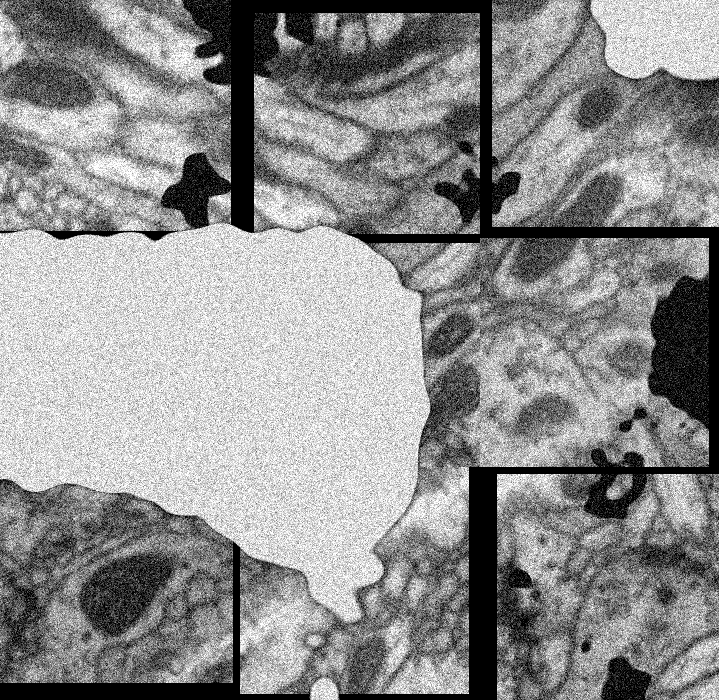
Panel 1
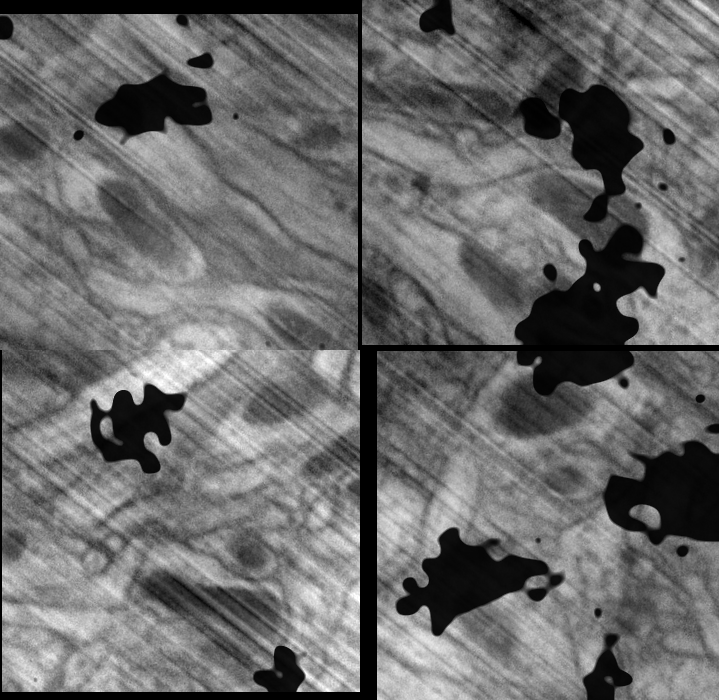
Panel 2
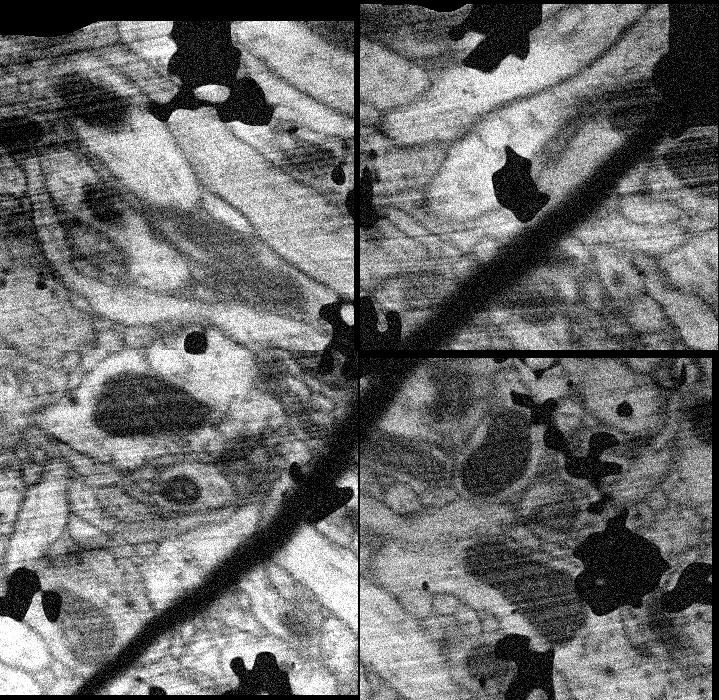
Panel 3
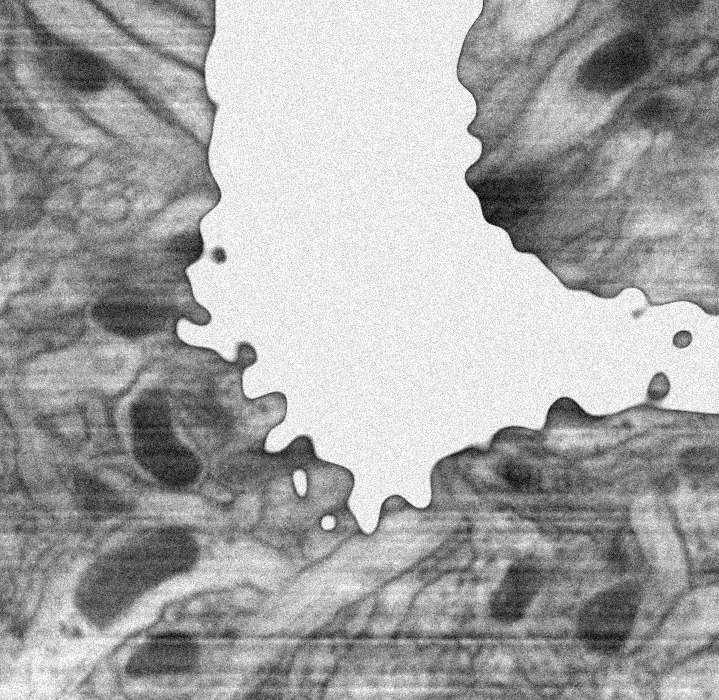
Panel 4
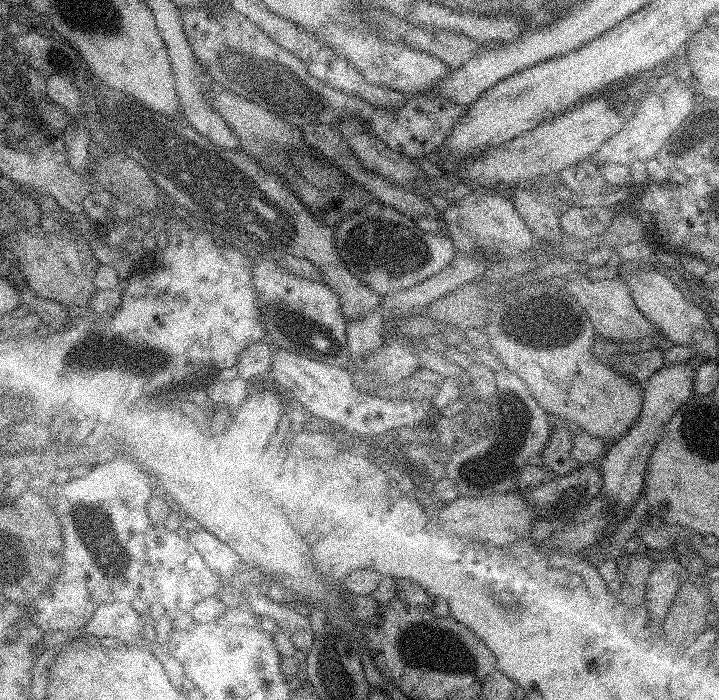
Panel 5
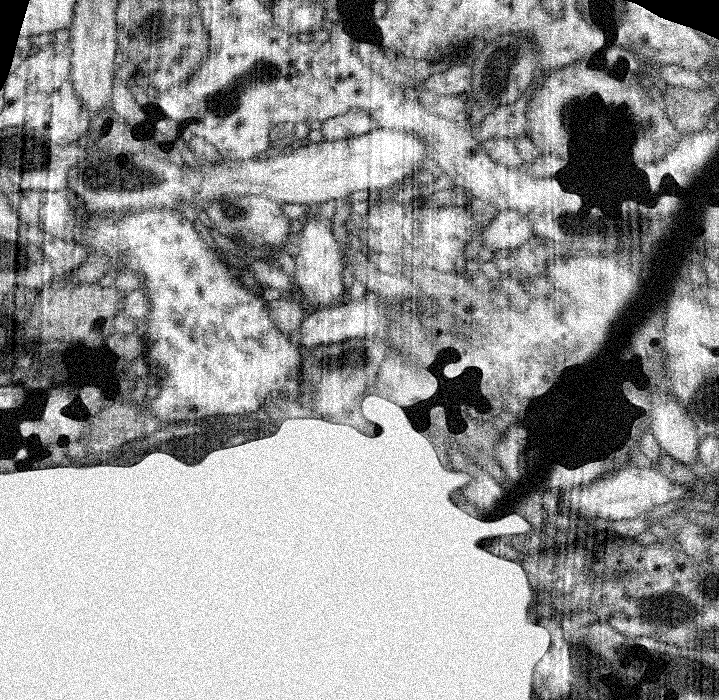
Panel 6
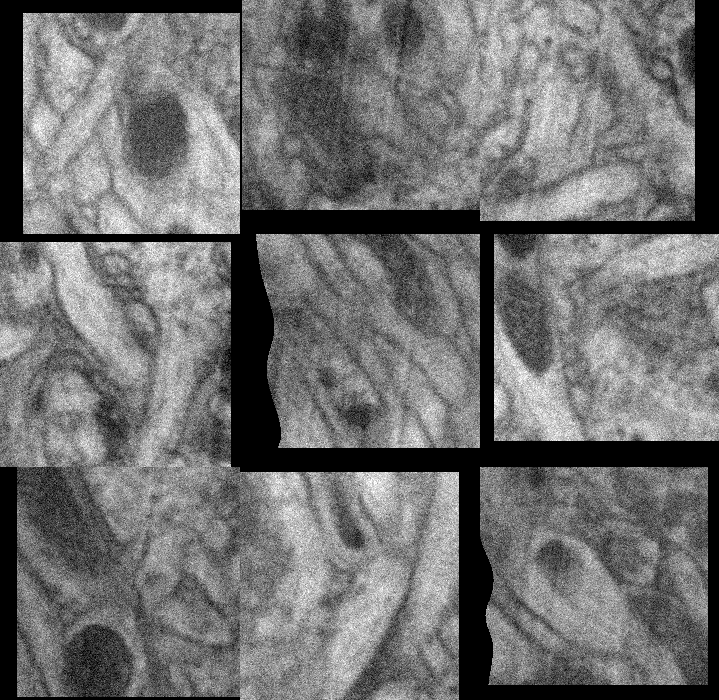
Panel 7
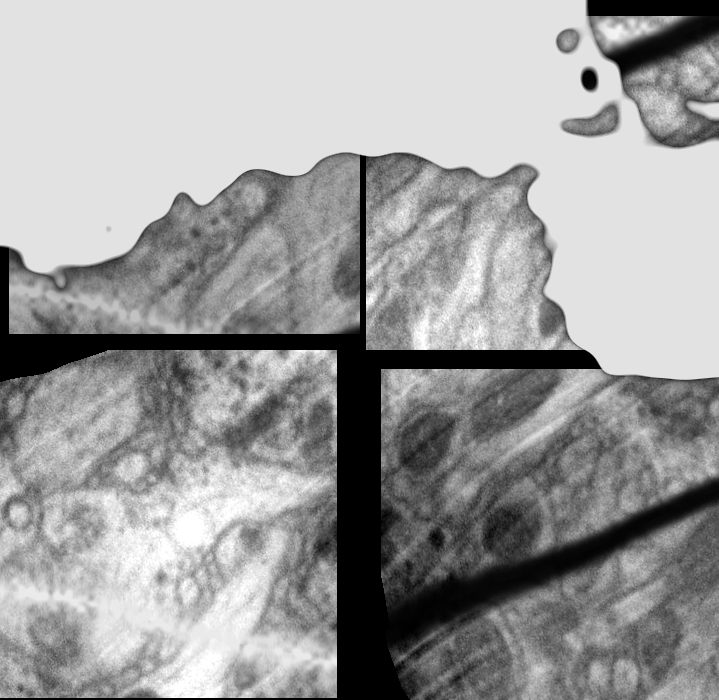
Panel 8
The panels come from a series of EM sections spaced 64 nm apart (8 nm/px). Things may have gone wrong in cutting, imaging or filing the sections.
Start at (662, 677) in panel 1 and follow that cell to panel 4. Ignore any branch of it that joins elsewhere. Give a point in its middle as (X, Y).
(697, 618)

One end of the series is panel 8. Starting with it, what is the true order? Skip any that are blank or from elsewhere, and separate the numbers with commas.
8, 7, 6, 5, 4, 3, 2, 1

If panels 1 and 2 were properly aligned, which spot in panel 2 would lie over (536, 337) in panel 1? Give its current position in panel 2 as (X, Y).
(171, 332)

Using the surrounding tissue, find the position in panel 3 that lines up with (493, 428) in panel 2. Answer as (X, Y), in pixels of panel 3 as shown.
(96, 424)

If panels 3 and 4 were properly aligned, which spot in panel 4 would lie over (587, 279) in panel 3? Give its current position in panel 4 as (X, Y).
(72, 284)

